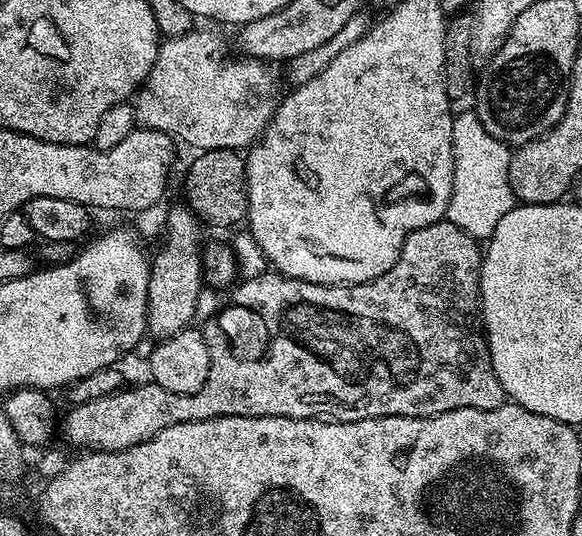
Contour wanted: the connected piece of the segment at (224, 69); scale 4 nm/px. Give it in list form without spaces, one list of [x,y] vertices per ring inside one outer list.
[[[193,30],[178,38],[165,39],[150,74],[134,97],[135,123],[173,138],[181,136],[195,150],[247,149],[263,136],[264,127],[276,113],[276,72],[271,63],[251,58],[239,59],[228,56],[228,48],[216,32]]]

